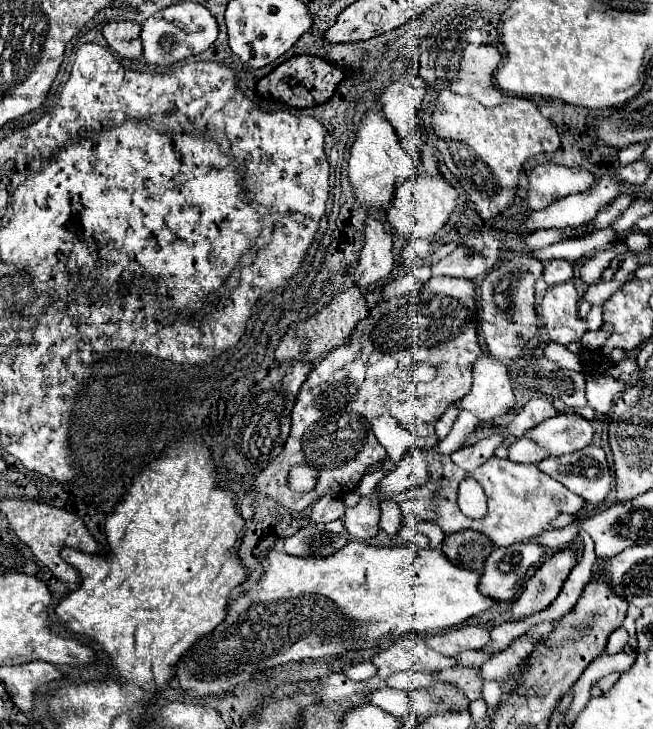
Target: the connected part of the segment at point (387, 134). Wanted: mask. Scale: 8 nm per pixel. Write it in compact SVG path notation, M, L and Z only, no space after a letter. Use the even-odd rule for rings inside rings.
M371 109L363 115L359 135L349 155L349 181L353 187L353 197L359 207L389 209L395 193L395 183L405 181L415 173L413 159L405 153L395 129L385 121L381 109Z

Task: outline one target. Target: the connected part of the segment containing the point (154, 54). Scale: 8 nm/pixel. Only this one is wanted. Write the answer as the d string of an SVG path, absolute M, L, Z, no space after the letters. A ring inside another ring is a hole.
M183 1L177 5L171 5L167 9L161 9L153 17L149 17L143 23L141 39L143 39L143 57L147 63L155 65L171 65L175 61L183 61L191 55L197 55L205 49L209 49L217 39L219 27L211 11L199 3Z

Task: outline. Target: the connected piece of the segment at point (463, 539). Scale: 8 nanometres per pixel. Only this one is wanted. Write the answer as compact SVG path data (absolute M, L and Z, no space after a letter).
M471 529L447 535L441 545L443 555L453 565L469 569L469 571L477 571L477 573L483 571L483 565L493 549L495 547L491 545L491 541L487 541L483 533L477 533Z

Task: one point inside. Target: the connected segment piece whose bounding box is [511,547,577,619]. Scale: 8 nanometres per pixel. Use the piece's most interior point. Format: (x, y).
(544, 586)

